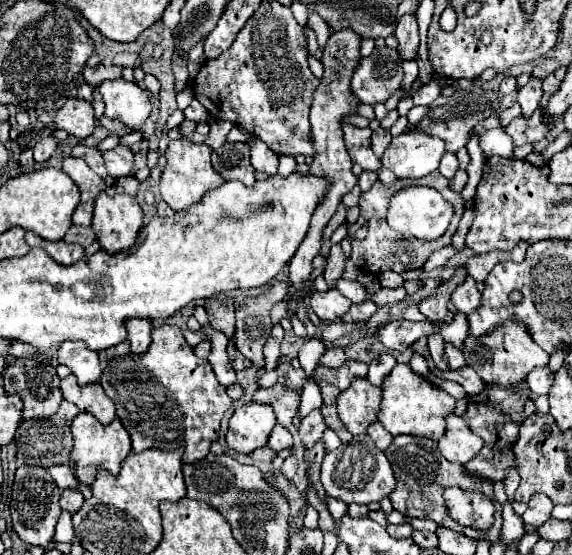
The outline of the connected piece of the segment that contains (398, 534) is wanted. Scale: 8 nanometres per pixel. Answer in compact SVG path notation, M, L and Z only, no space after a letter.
M404 522L404 524L398 524L398 526L392 526L392 524L388 524L388 534L390 536L394 536L394 538L406 538L406 536L412 536L412 526L408 524L408 522Z

